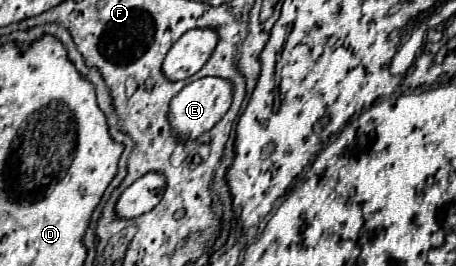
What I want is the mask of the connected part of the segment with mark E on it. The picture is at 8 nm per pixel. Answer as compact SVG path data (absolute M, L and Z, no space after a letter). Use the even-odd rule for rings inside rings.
M204 77L198 81L188 83L172 101L168 111L168 121L172 127L172 133L180 141L192 141L198 139L202 133L210 131L228 111L232 103L232 85L226 79L220 77Z

